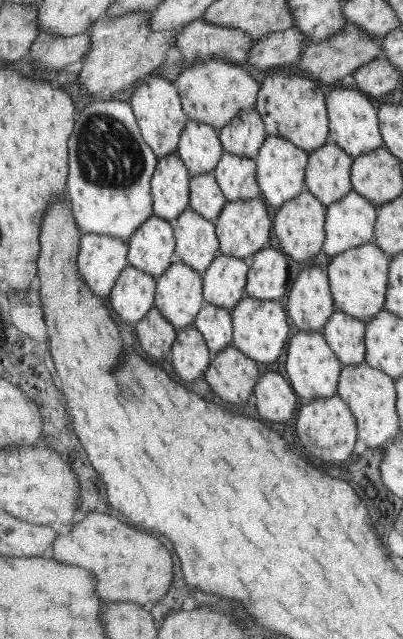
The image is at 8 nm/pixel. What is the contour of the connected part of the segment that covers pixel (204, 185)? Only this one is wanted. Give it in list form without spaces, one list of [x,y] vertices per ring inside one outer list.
[[[211,171],[194,176],[190,185],[191,209],[209,221],[217,220],[227,203],[217,182],[214,172]]]

